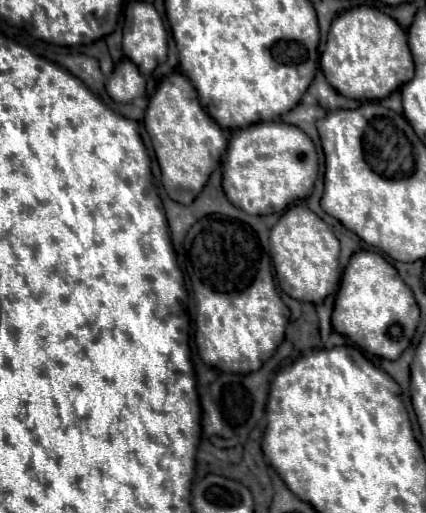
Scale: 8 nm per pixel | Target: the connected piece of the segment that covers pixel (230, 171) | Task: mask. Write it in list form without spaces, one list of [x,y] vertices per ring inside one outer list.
[[[256,123],[234,133],[222,167],[222,187],[230,203],[250,215],[270,215],[312,193],[318,177],[318,153],[312,139],[294,125]]]

